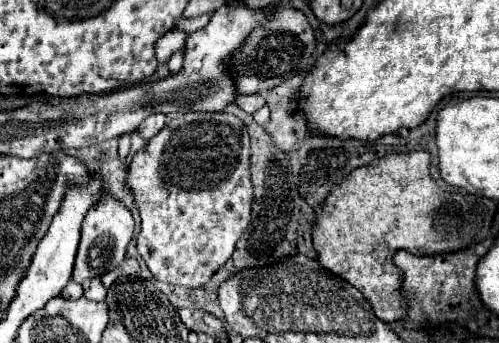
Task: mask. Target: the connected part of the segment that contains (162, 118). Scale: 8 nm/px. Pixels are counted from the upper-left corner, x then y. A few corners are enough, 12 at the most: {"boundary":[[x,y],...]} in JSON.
{"boundary":[[154,113],[140,123],[138,133],[150,141],[164,125],[166,115]]}

